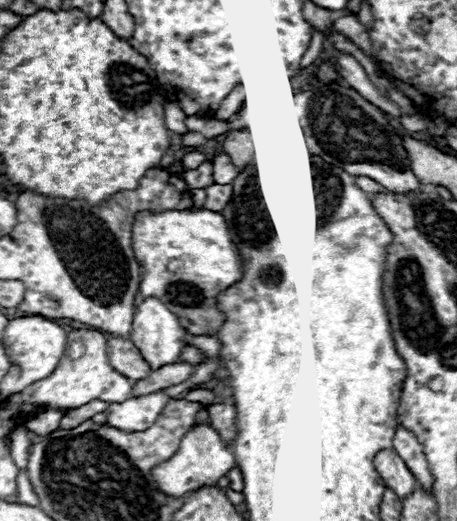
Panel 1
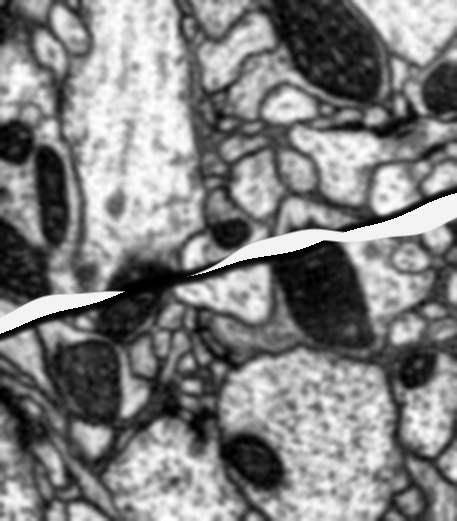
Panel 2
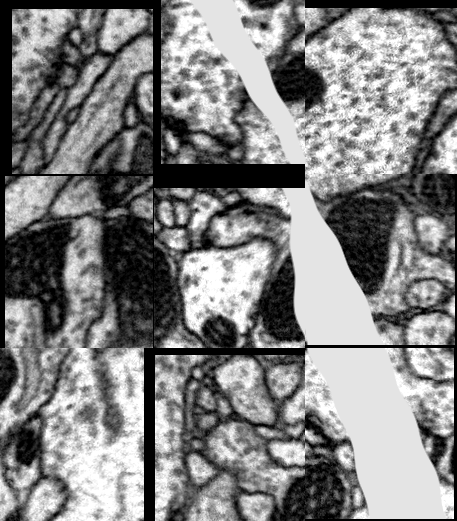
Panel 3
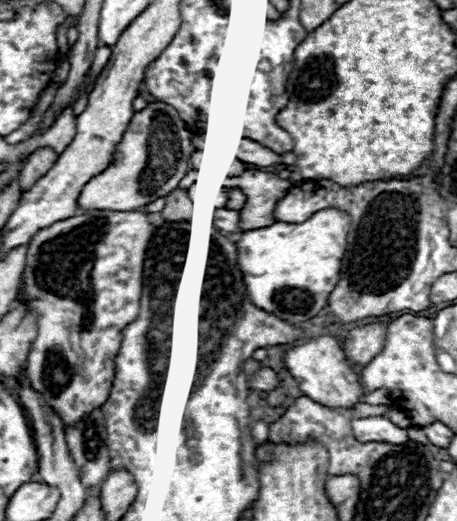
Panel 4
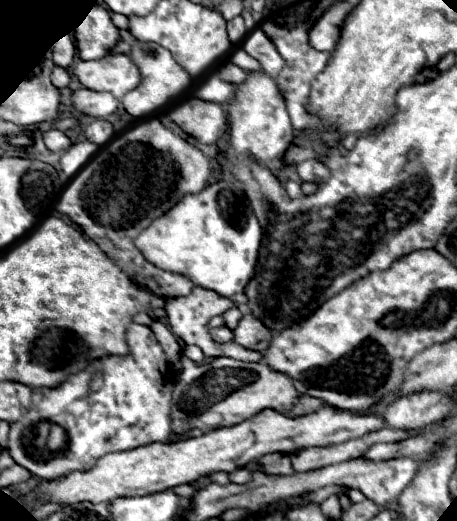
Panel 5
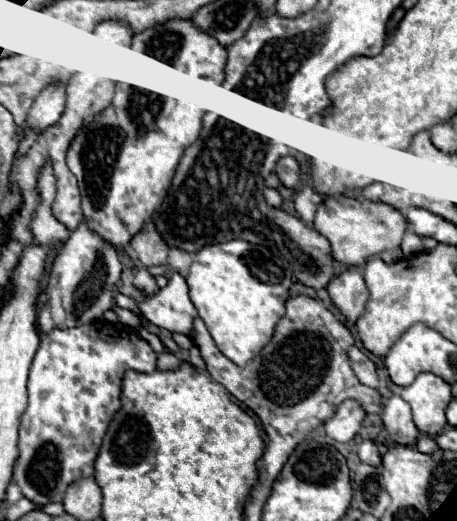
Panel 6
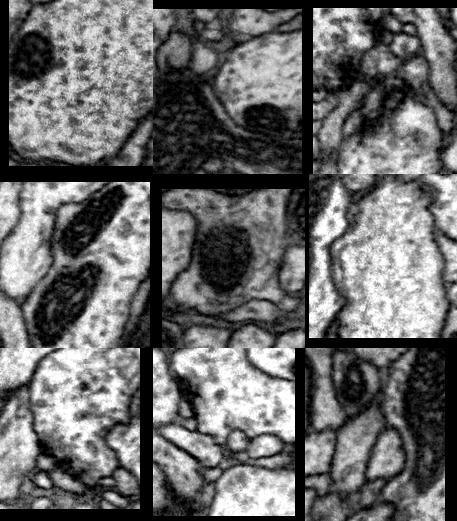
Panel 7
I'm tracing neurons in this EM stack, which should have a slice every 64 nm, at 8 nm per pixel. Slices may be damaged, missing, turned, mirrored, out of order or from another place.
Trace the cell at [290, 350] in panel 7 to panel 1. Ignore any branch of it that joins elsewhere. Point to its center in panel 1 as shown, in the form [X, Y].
[36, 347]

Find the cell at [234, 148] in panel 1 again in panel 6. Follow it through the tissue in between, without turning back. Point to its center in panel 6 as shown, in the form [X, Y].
[149, 246]

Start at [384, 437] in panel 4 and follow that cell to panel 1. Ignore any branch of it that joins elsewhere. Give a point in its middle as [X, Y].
[139, 413]

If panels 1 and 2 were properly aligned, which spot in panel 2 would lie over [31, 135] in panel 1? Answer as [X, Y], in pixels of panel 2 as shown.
[362, 410]

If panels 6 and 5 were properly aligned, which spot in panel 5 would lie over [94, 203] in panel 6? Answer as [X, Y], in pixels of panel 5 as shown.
[300, 380]

